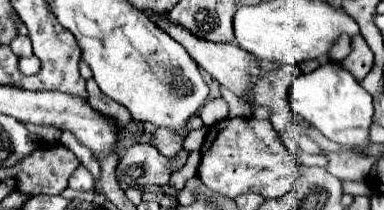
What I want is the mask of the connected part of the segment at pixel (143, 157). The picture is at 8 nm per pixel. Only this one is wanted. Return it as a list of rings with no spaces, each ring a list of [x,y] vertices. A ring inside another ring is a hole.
[[[132,144],[124,158],[120,160],[116,174],[122,178],[128,186],[144,188],[144,186],[162,186],[168,184],[170,174],[186,164],[188,152],[180,150],[180,154],[170,160],[162,156],[154,146],[150,144]]]

